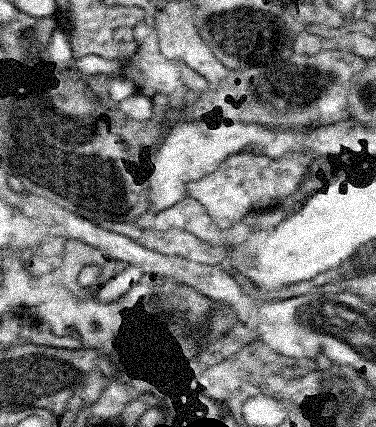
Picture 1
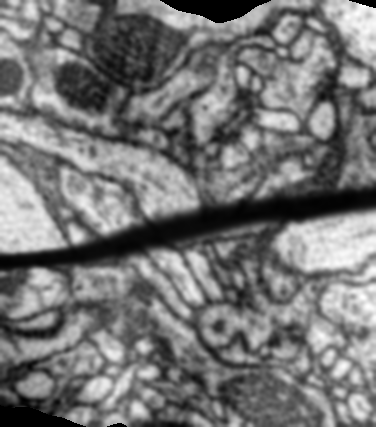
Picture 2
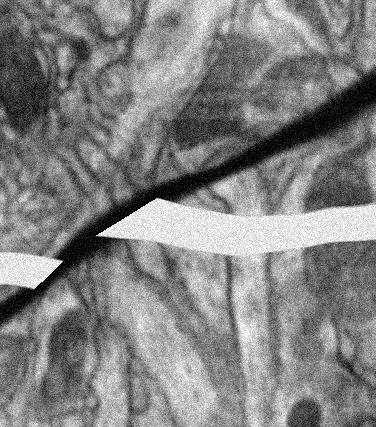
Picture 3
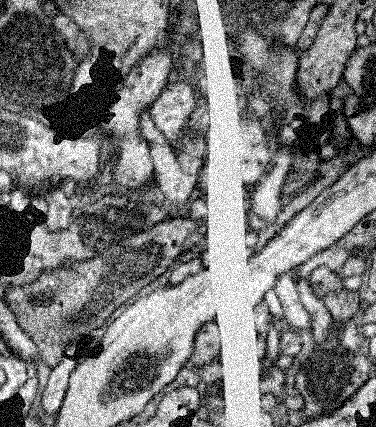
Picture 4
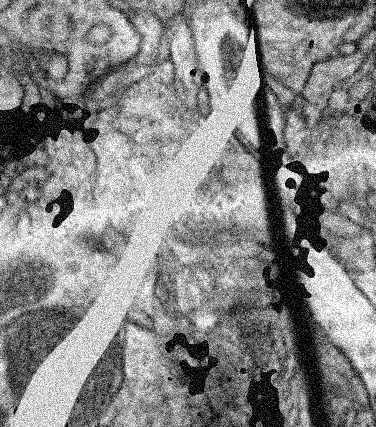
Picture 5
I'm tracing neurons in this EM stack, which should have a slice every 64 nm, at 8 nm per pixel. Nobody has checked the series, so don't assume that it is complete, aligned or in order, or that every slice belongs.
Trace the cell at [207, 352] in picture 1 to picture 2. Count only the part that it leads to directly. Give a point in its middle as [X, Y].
[112, 349]

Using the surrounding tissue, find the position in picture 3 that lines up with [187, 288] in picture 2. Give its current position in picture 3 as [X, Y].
[100, 167]

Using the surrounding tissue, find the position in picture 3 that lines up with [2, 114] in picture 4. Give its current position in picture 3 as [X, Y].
[351, 159]

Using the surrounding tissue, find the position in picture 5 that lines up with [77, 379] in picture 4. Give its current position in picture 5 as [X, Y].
[197, 53]

